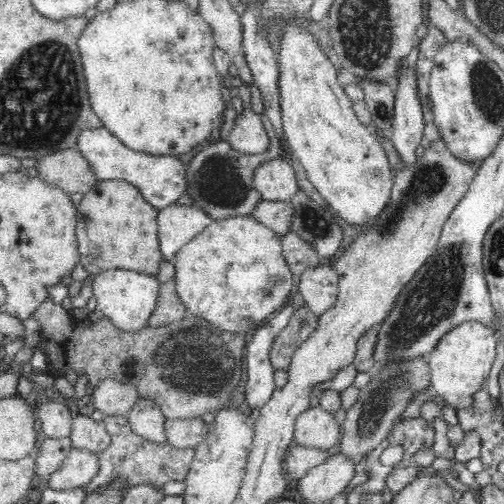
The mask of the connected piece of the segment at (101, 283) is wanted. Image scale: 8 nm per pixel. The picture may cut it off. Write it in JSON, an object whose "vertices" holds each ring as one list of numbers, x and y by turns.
{"vertices":[[110,268,91,275,91,288,97,307,114,327,138,331,149,323,159,301,159,282,155,275,139,273,124,268]]}

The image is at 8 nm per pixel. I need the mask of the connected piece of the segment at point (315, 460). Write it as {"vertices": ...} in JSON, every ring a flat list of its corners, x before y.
{"vertices":[[294,442,287,452,286,460,284,460,286,462,288,478,298,481,304,478,307,472,313,469,314,466,323,464,324,460,328,458,329,453,330,450]]}

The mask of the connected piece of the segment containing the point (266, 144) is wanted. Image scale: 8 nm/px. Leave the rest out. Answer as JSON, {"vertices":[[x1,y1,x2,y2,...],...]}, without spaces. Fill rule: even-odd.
{"vertices":[[258,114,239,116,226,130,226,140,233,148,247,155,266,152,270,148,270,136]]}

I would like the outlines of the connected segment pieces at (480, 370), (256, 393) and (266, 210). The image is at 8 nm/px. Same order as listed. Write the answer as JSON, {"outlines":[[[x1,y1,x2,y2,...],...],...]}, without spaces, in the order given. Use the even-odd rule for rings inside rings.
{"outlines":[[[468,320,442,334,434,348,428,352,427,362,431,372,431,385,436,394,455,409,470,402,470,394,484,385,495,358,496,340,494,329,484,321]],[[292,303,281,310,279,314,274,314,270,318,270,322,266,322,260,328,256,329,256,332,252,338,252,341,246,346,246,372,248,373,245,384,245,399,250,408,260,408,262,404,266,404,266,400,270,398,272,390,274,390,274,377,273,373,275,368,271,361,271,348,274,339,278,336,278,333,289,324,290,318,293,316]],[[262,202,253,212,253,216,268,228,273,228,278,235,284,237,292,232,291,226,296,216,294,202]]]}

